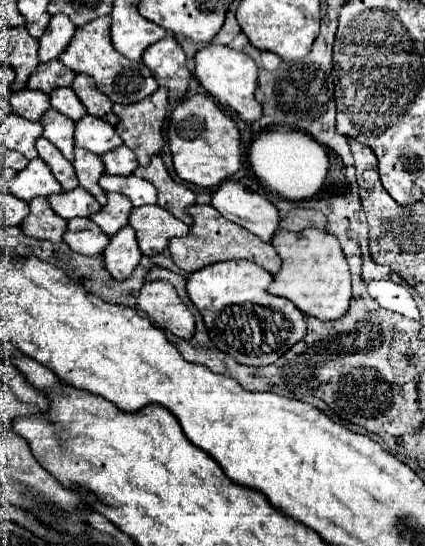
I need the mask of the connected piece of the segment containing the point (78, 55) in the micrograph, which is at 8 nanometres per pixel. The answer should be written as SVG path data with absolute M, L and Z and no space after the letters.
M101 16L93 22L77 28L75 36L71 40L71 46L67 46L65 52L61 54L61 62L77 74L91 76L95 80L95 84L99 86L99 90L111 102L135 104L135 102L151 96L159 86L157 86L151 70L143 62L133 62L113 48L109 30L111 30L111 18L109 16Z

